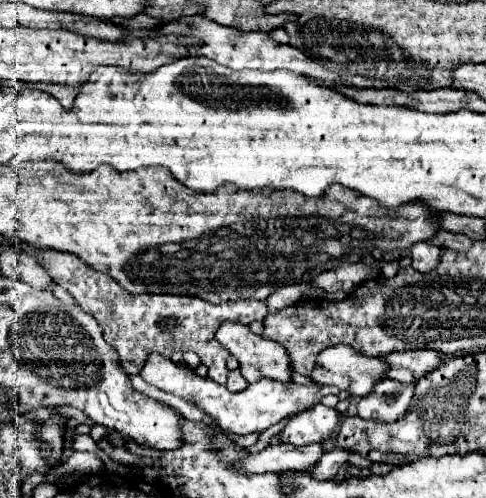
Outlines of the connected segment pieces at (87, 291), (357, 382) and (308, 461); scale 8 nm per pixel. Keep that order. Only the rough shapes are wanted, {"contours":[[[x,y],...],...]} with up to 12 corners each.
{"contours":[[[23,244],[103,328],[127,374],[191,350],[227,382],[215,332],[267,316],[255,299],[131,296],[69,252]],[[337,344],[311,378],[361,398],[385,378],[381,358]],[[269,444],[241,460],[253,472],[307,470],[319,464],[321,444]]]}

